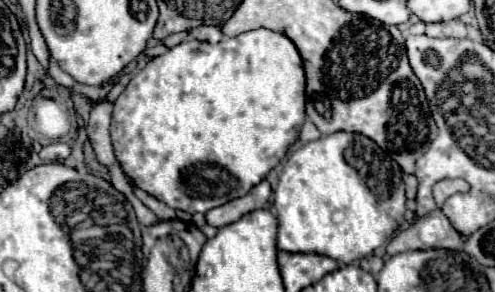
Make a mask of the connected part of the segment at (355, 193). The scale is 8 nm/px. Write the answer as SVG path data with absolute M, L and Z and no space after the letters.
M339 131L309 141L287 159L273 193L279 219L277 249L327 255L349 265L371 255L399 229L405 213L405 191L397 187L389 199L379 199L343 159L343 151L351 141L353 133Z

